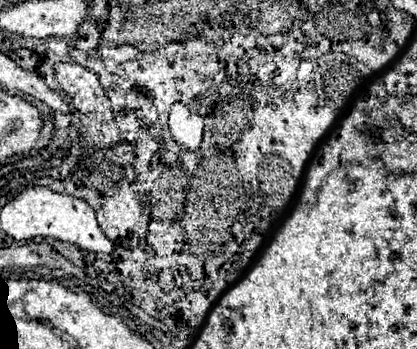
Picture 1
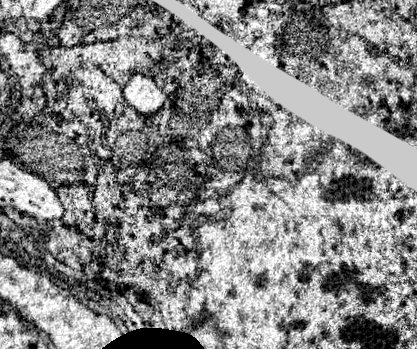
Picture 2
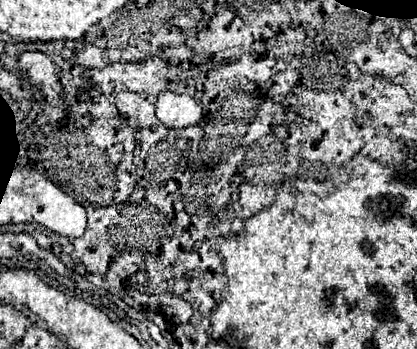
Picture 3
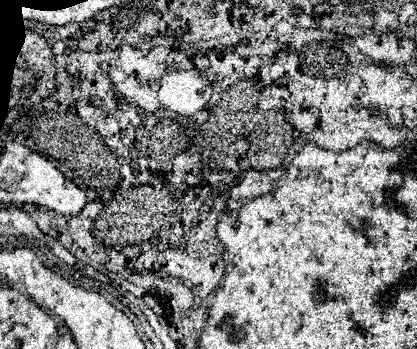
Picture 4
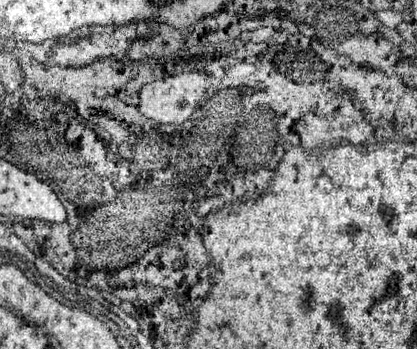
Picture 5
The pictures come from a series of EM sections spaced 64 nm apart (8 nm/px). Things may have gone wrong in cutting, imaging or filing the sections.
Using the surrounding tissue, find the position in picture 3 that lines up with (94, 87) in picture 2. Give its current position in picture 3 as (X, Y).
(125, 103)

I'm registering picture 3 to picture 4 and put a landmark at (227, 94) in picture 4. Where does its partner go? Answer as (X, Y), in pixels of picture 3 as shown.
(224, 107)

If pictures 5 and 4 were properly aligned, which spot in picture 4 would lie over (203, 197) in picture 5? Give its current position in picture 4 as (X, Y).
(220, 186)

